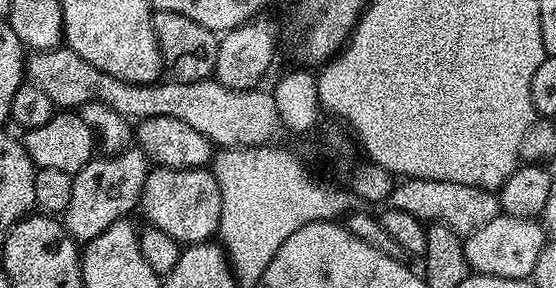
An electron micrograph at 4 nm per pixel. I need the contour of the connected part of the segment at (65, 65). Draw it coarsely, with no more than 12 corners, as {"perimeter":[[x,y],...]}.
{"perimeter":[[66,45],[26,75],[57,108],[97,103],[130,121],[178,117],[220,149],[282,131],[271,90],[215,78],[131,83]]}

